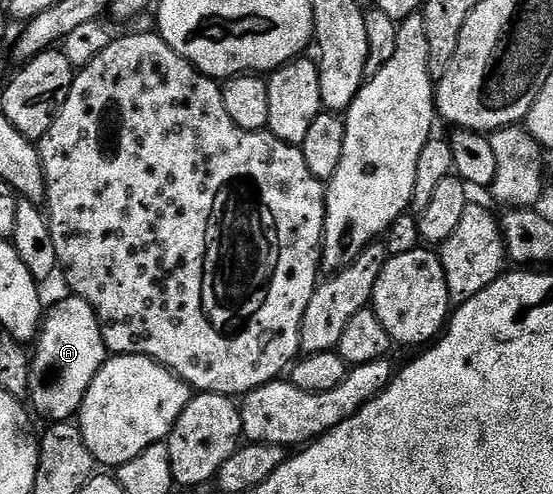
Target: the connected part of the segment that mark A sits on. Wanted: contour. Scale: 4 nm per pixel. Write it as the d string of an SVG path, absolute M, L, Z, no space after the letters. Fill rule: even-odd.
M75 294L68 298L59 300L50 311L48 308L44 312L41 330L31 347L27 403L45 421L69 421L80 412L83 397L107 358L95 309Z

